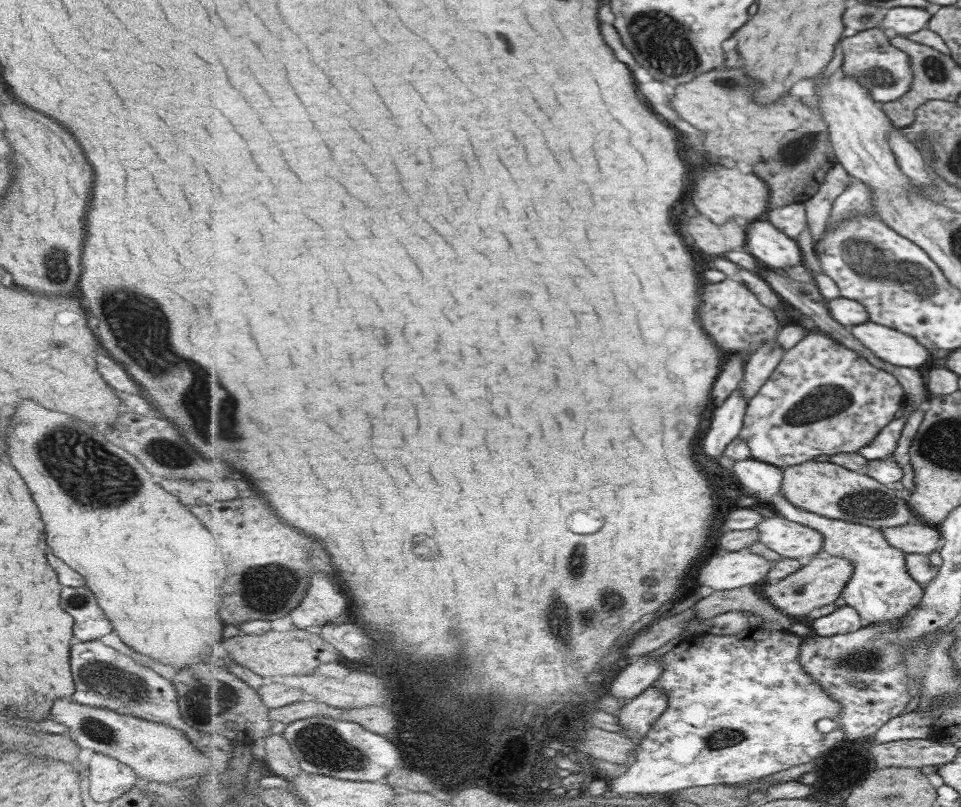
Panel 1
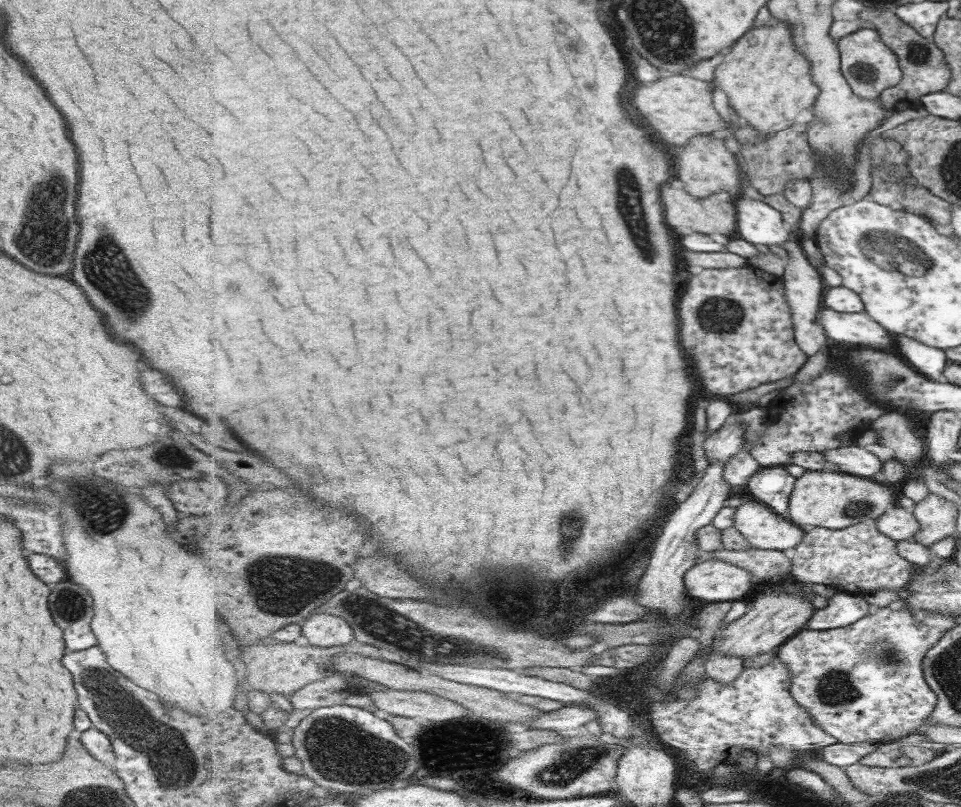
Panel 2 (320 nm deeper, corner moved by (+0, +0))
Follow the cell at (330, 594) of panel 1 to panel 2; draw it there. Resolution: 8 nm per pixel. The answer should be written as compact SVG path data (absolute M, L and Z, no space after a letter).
M316 612L302 625L302 634L311 645L323 647L341 646L356 639L350 622L345 618Z

